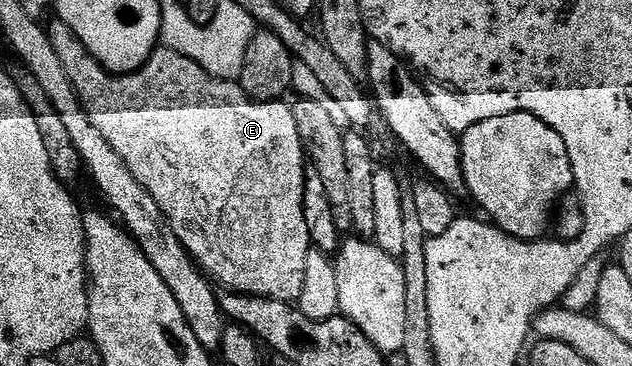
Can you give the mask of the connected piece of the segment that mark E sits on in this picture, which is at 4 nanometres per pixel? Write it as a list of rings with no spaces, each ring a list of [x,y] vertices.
[[[57,19],[51,20],[51,22],[51,25],[45,26],[46,34],[50,37],[57,58],[60,59],[60,67],[64,67],[64,72],[76,91],[78,101],[84,107],[88,119],[92,119],[92,127],[96,127],[96,131],[100,131],[100,135],[104,135],[104,139],[112,147],[112,151],[116,151],[116,155],[124,161],[128,171],[136,177],[136,183],[140,183],[140,187],[144,187],[144,191],[148,191],[148,195],[152,195],[152,199],[156,199],[156,203],[160,205],[160,211],[164,211],[172,231],[176,231],[180,243],[189,251],[191,257],[219,286],[222,284],[222,287],[227,290],[247,297],[271,297],[277,301],[297,302],[300,291],[304,287],[304,262],[308,259],[312,246],[308,235],[308,222],[304,219],[304,179],[308,158],[302,146],[300,131],[296,131],[293,108],[289,104],[285,105],[287,102],[282,99],[254,101],[245,93],[237,80],[225,81],[219,77],[213,77],[211,73],[204,71],[204,67],[192,63],[192,59],[165,47],[155,49],[152,56],[134,73],[121,75],[109,73],[88,52],[84,43],[80,43],[80,39],[76,39],[72,27],[68,27]]]

